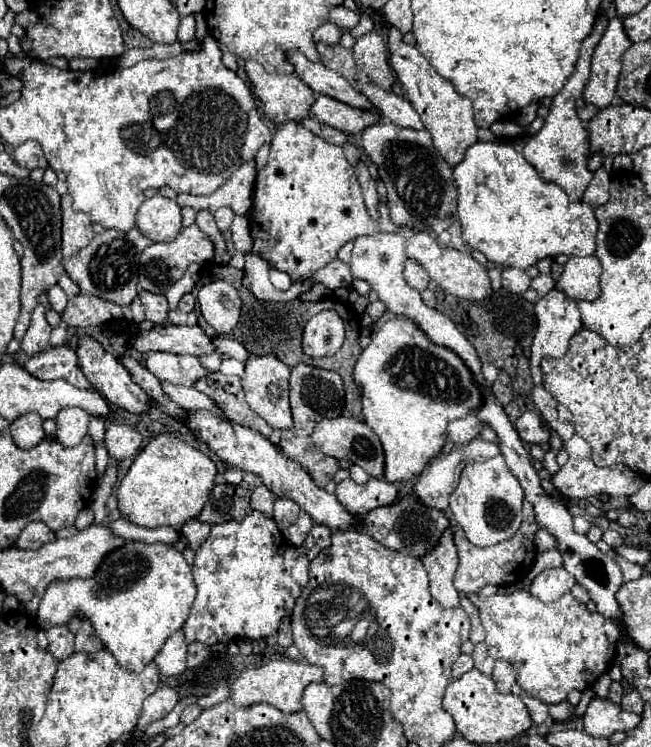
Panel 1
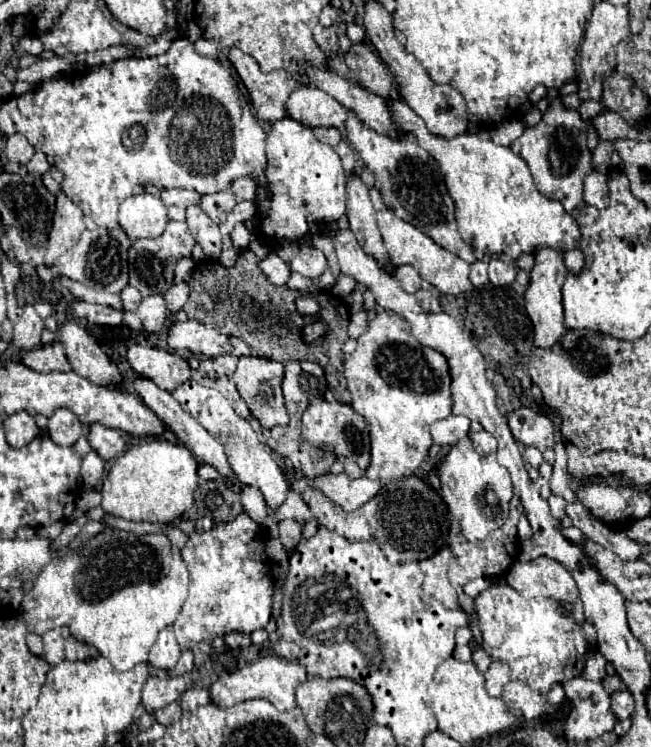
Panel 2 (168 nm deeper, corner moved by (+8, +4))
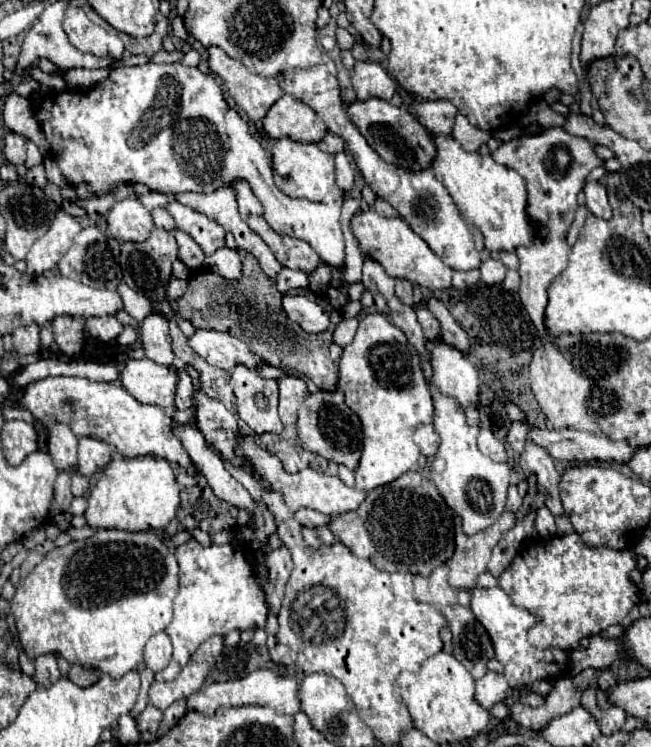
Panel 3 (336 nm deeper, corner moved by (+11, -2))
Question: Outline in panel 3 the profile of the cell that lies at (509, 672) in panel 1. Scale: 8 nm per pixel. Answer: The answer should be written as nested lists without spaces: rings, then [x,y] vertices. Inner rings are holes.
[[[488,672],[480,680],[476,680],[474,698],[482,708],[490,710],[494,704],[498,704],[498,702],[502,702],[506,698],[508,690],[510,690],[510,686],[508,686],[508,682],[506,682],[506,678],[502,674]]]

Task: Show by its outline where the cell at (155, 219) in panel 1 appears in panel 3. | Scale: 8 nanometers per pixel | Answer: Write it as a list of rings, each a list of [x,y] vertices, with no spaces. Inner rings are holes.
[[[126,198],[116,202],[106,218],[108,232],[122,242],[144,242],[154,228],[150,210],[140,204],[136,198]]]

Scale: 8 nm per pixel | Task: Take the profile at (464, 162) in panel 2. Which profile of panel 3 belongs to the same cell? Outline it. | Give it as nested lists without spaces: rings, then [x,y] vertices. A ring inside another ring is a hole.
[[[436,136],[436,150],[438,156],[432,166],[436,178],[448,188],[464,220],[484,234],[484,244],[490,252],[512,252],[518,246],[532,244],[534,230],[526,216],[528,190],[516,170],[498,164],[490,154],[482,156],[480,152],[462,150],[452,136]]]

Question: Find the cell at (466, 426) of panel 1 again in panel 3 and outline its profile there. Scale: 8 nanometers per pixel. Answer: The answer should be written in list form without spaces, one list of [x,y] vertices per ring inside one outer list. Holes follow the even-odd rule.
[[[424,424],[424,426],[416,428],[414,442],[418,444],[418,448],[420,448],[420,452],[424,456],[434,456],[436,454],[436,448],[440,444],[440,436],[436,436],[432,424]]]

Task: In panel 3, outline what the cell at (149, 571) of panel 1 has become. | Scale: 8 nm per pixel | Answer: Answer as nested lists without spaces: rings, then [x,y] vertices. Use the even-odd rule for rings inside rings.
[[[100,528],[100,530],[96,530],[96,534],[92,534],[86,540],[72,540],[66,546],[50,550],[44,556],[44,560],[30,572],[30,576],[16,588],[16,594],[14,594],[12,602],[10,602],[10,608],[12,608],[12,614],[16,618],[18,640],[22,644],[22,650],[30,658],[38,658],[42,654],[54,654],[56,658],[64,658],[68,664],[80,664],[80,666],[96,668],[100,672],[110,674],[112,678],[122,678],[126,672],[134,670],[142,662],[142,650],[144,650],[144,644],[148,642],[148,638],[154,636],[160,630],[166,630],[166,626],[170,624],[170,620],[172,620],[172,602],[174,602],[174,596],[176,596],[176,588],[178,588],[178,564],[176,564],[176,558],[170,552],[170,548],[154,532],[122,532],[122,530]]]

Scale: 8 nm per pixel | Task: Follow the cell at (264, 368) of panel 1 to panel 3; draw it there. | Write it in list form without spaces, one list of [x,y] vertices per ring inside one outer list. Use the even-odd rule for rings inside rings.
[[[238,364],[230,378],[236,394],[238,416],[256,432],[282,432],[278,418],[278,384],[262,378],[256,370]]]

